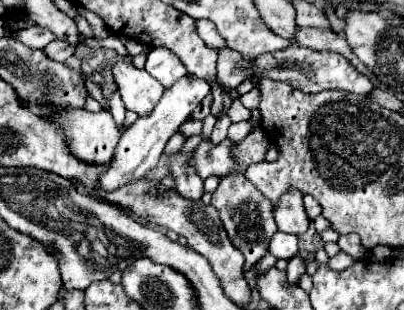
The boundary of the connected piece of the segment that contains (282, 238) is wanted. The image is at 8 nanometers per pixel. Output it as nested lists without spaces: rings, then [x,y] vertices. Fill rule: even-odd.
[[[275,232],[271,242],[269,242],[269,252],[277,258],[293,258],[297,254],[297,236],[285,234],[285,232]]]

